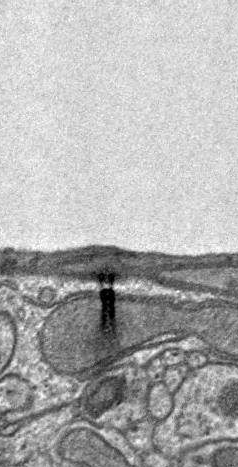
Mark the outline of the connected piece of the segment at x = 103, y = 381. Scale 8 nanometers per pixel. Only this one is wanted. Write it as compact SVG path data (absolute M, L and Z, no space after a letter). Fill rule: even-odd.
M123 366L96 377L78 401L79 417L94 425L125 432L132 424L149 416L148 393L151 382L147 370L139 366Z

